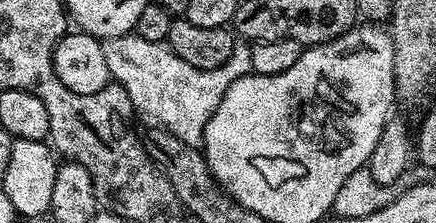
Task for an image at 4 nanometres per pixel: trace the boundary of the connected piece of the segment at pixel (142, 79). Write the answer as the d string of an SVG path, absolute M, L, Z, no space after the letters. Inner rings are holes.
M134 32L102 39L102 43L105 64L112 79L125 88L132 111L151 122L147 124L152 127L173 132L177 140L185 140L185 144L196 148L202 147L205 128L227 89L238 78L252 73L251 46L247 44L236 45L225 64L202 70L193 68L193 64L185 64L185 60L173 53L166 42L141 40Z

